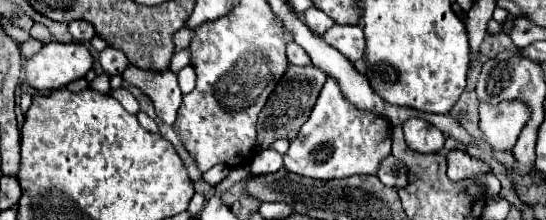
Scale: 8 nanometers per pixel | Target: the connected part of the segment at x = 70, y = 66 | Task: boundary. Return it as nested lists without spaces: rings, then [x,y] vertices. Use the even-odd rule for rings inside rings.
[[[52,41],[44,45],[34,57],[26,61],[26,81],[36,91],[50,91],[50,89],[62,89],[70,81],[84,77],[94,65],[94,59],[84,43],[58,43]]]

